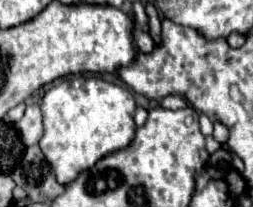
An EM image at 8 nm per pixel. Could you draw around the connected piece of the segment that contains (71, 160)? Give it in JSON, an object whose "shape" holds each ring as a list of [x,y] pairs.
{"shape":[[[68,79],[54,85],[42,99],[44,135],[40,149],[60,185],[70,185],[76,175],[94,167],[102,157],[128,147],[136,133],[136,103],[126,87],[102,79]]]}

